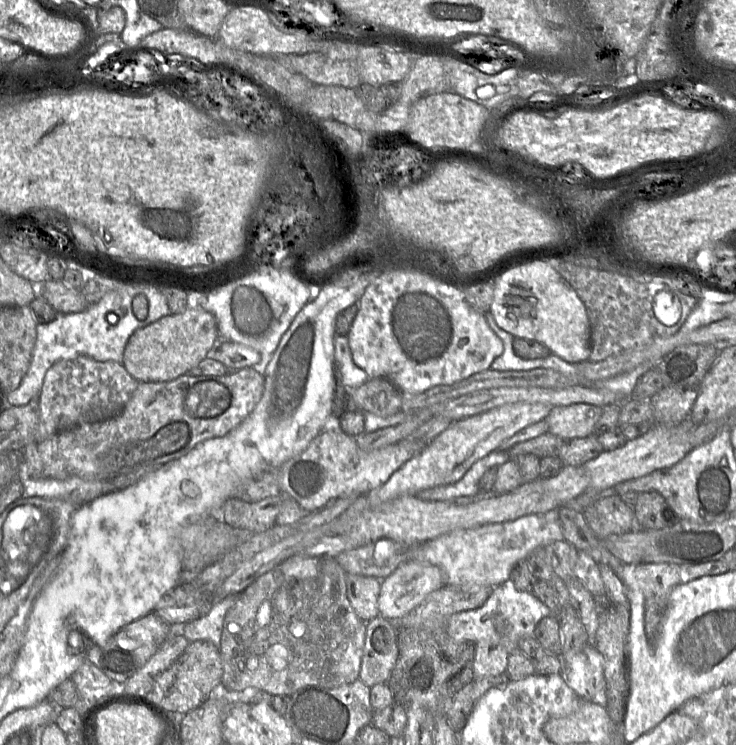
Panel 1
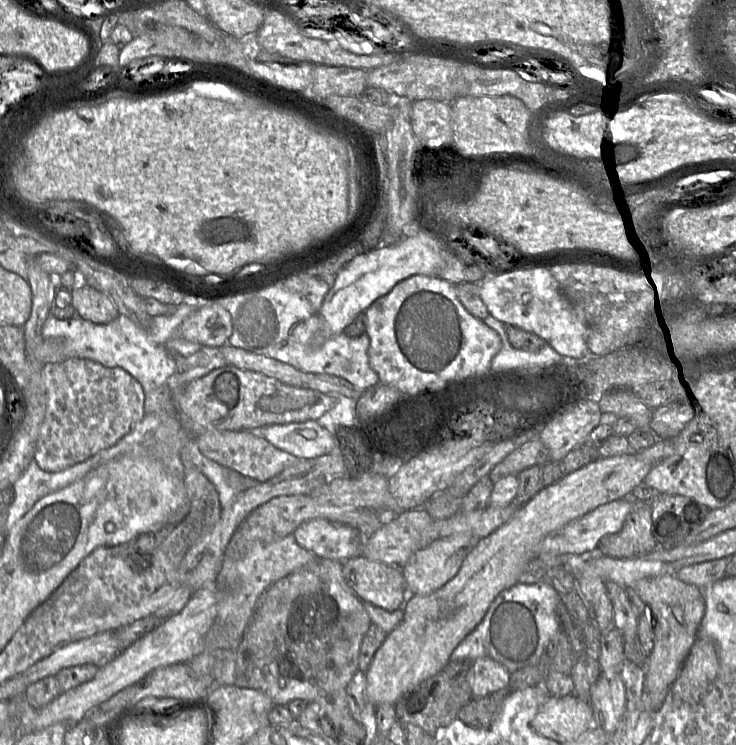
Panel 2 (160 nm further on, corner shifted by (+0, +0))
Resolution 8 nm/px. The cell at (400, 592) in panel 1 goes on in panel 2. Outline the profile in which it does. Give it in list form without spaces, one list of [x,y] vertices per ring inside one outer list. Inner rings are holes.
[[[676,438],[657,439],[651,447],[640,452],[600,458],[565,475],[560,481],[543,487],[528,502],[520,506],[508,522],[486,538],[480,540],[471,531],[464,531],[439,537],[416,552],[401,568],[408,591],[408,598],[402,606],[403,619],[386,636],[365,672],[366,694],[369,701],[375,707],[383,704],[394,706],[403,694],[442,670],[458,643],[483,620],[494,599],[503,590],[518,584],[524,568],[539,555],[541,542],[546,536],[599,506],[630,496],[633,489],[644,481],[652,467],[673,455],[675,450]]]

